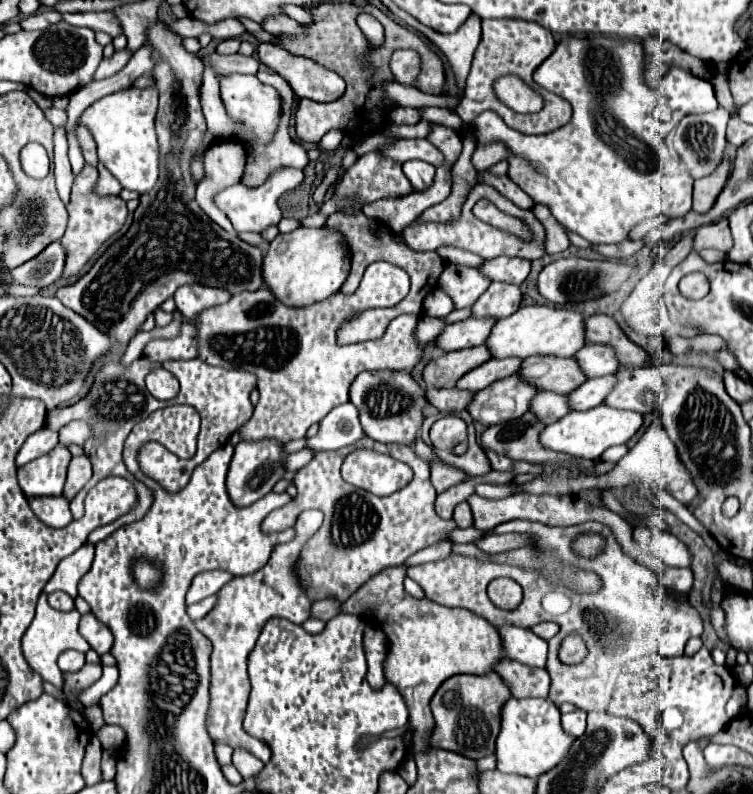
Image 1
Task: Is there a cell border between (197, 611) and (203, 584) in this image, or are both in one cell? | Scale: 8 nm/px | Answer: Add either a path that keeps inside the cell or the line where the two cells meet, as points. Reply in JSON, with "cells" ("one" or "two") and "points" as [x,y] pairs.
{"cells":"two","points":[[188,605],[199,603],[201,602],[201,600],[204,600],[205,598],[212,596],[213,594],[218,594]]}

